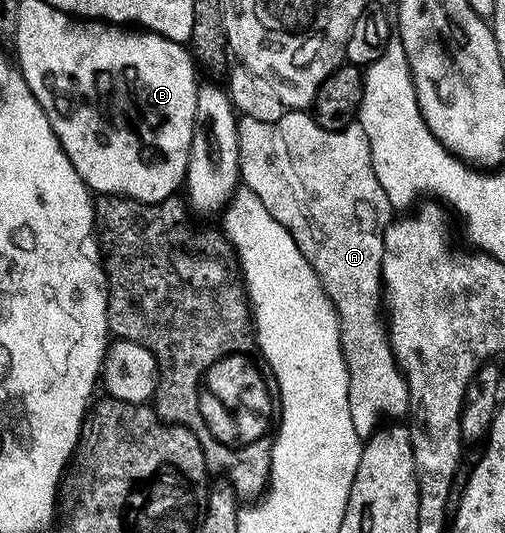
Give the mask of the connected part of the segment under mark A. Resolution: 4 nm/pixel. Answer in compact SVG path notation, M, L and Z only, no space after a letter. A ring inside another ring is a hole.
M289 110L274 122L245 116L237 124L237 165L244 189L255 192L255 196L263 200L263 208L291 232L295 244L299 244L299 252L307 256L337 313L341 351L349 377L351 424L355 424L357 435L367 440L386 420L401 420L404 414L406 417L410 413L409 385L393 354L383 317L381 261L391 207L387 192L383 192L371 164L367 132L363 132L360 124L344 126L341 130L325 130L313 119L312 113L300 110Z

